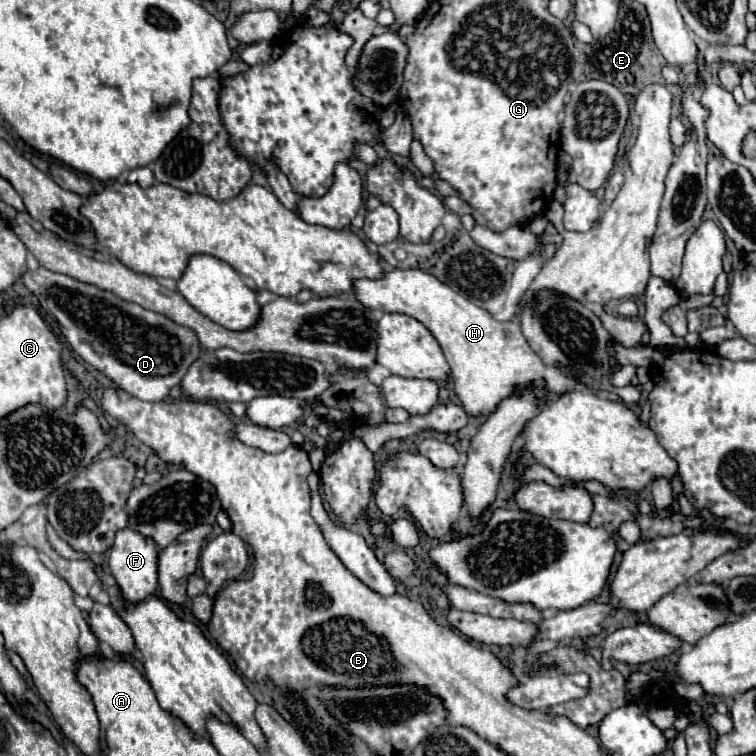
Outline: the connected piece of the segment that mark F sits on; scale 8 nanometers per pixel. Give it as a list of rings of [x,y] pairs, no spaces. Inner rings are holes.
[[[124,528],[116,534],[116,540],[110,548],[110,556],[108,556],[108,570],[114,576],[122,598],[126,598],[128,602],[142,602],[144,598],[150,598],[156,594],[158,588],[158,552],[154,542],[150,542],[150,538],[142,538],[142,534]]]

